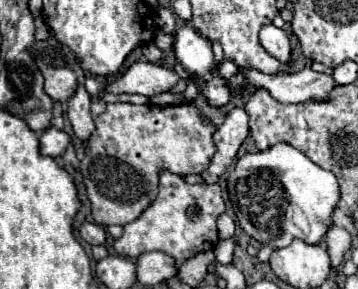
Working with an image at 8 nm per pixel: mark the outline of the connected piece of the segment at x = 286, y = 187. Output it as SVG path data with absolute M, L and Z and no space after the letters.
M288 143L264 151L244 153L228 175L228 197L242 229L262 245L286 247L294 237L318 243L332 225L332 211L340 197L336 177L310 161Z

